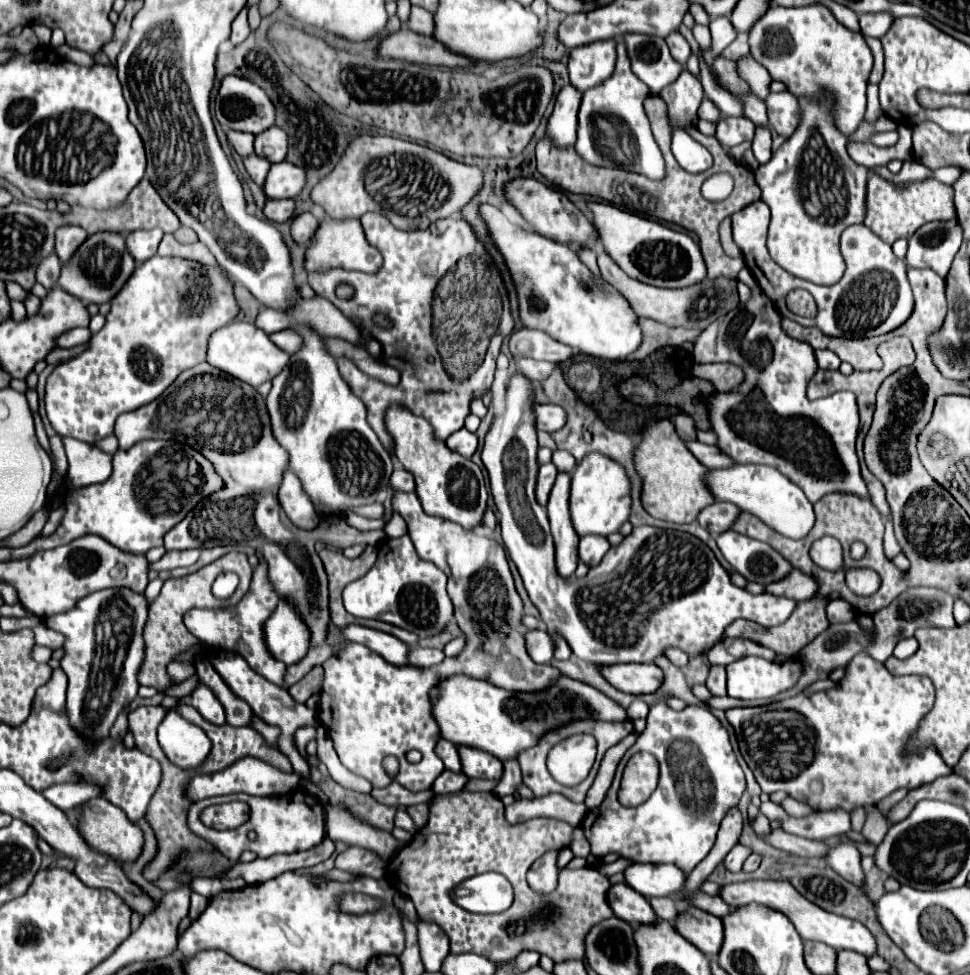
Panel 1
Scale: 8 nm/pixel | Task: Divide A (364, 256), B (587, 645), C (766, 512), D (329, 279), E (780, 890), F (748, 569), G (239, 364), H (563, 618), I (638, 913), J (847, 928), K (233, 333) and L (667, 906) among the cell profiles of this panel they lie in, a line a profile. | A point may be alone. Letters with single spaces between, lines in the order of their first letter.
A
B H
C
D
E J
F
G K
I
L

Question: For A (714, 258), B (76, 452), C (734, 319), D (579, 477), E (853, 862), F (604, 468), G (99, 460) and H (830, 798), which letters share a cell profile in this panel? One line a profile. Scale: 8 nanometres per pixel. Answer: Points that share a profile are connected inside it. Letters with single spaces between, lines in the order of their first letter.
A
B G
C
D F
E
H

